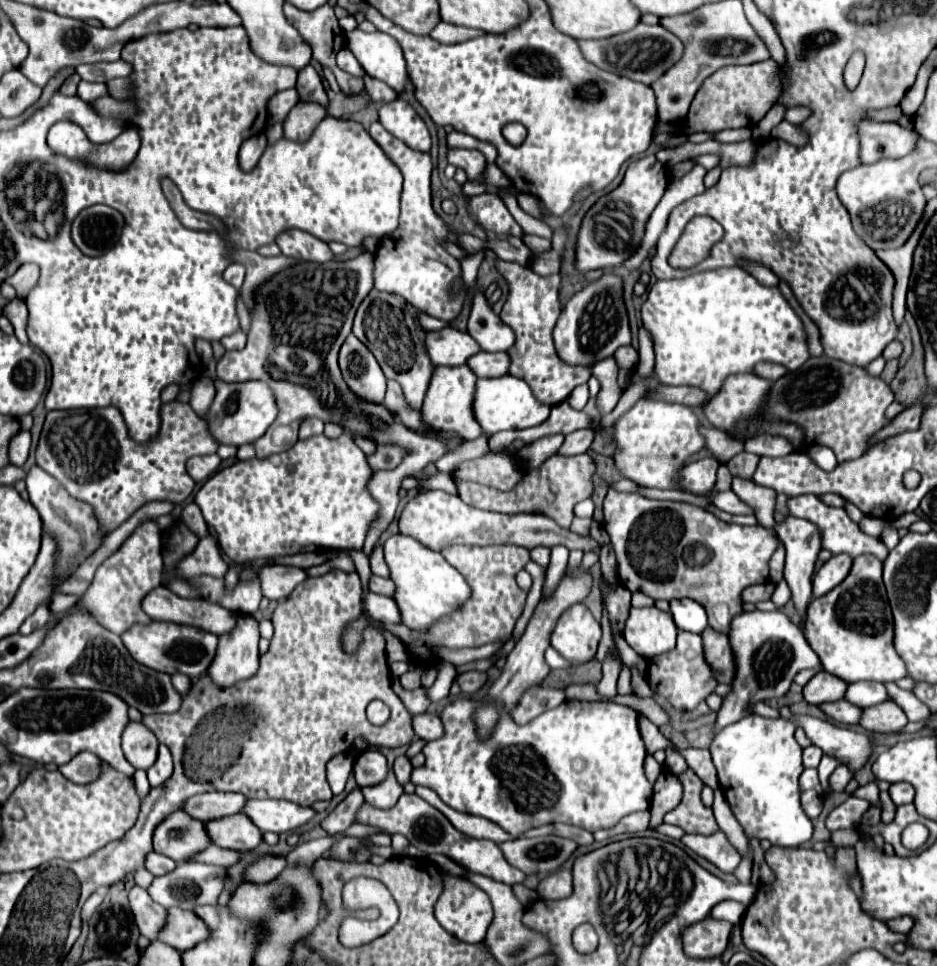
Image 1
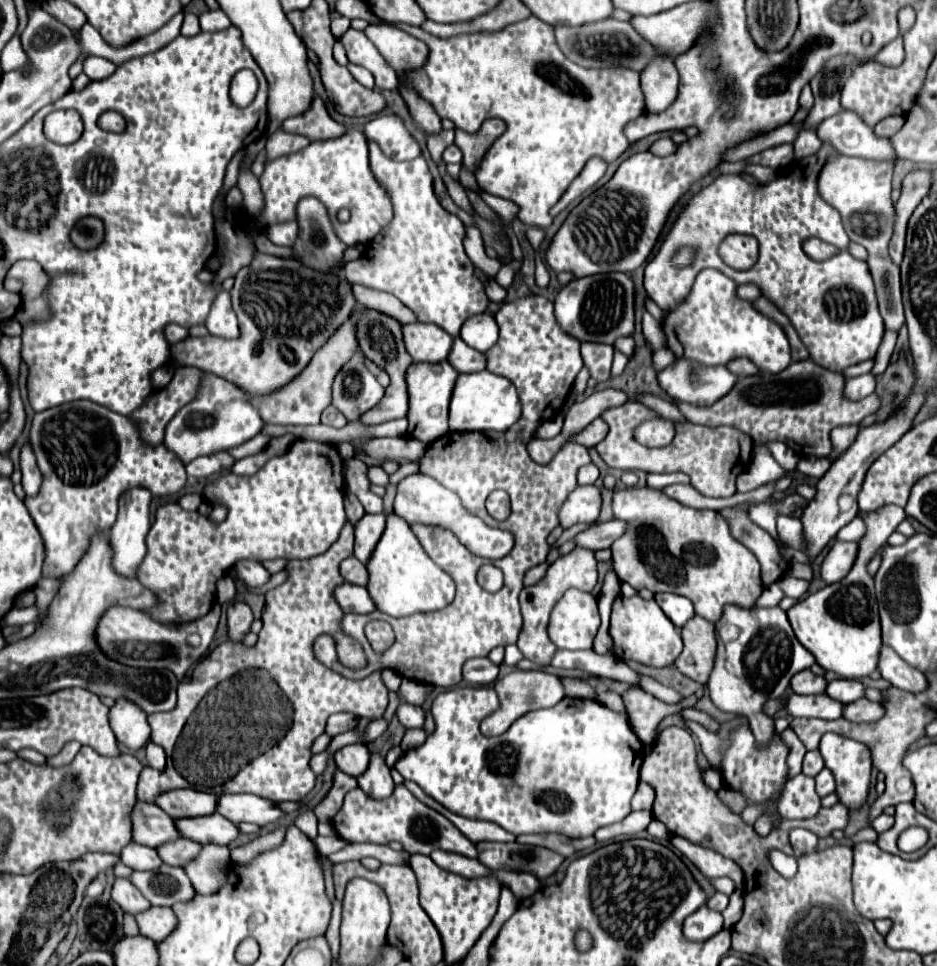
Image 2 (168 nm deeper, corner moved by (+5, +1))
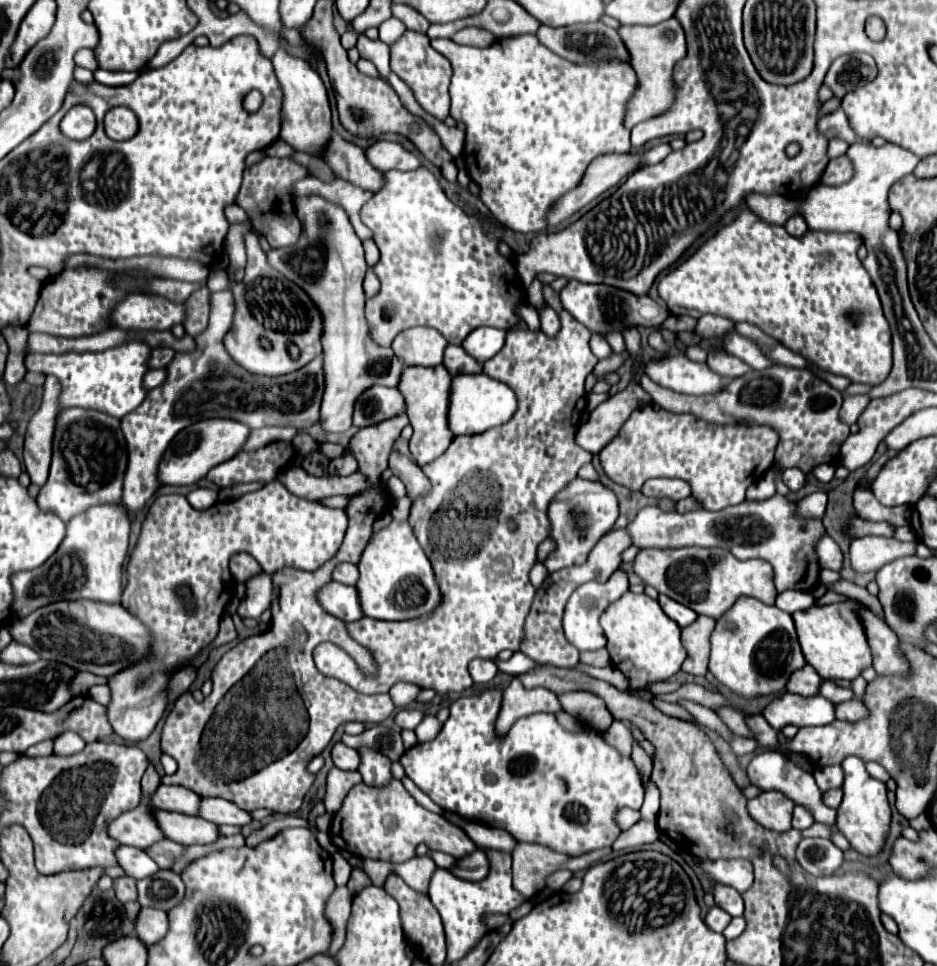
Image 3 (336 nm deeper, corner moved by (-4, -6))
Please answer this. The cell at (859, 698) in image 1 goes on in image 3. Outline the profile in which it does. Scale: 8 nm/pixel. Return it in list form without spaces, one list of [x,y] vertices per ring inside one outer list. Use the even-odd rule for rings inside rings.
[[[824,681],[824,683],[822,683],[822,687],[820,687],[820,695],[822,695],[822,697],[826,697],[828,701],[832,701],[834,705],[844,703],[844,701],[848,701],[848,699],[852,699],[852,697],[854,697],[852,689],[838,687],[838,685],[834,685],[832,681]]]

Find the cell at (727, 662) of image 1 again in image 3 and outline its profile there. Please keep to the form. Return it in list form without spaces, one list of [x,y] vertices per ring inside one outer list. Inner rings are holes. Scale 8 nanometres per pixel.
[[[700,615],[696,623],[682,629],[682,643],[688,651],[688,657],[682,665],[682,671],[692,675],[708,673],[708,655],[710,655],[710,635],[716,621],[712,617]]]

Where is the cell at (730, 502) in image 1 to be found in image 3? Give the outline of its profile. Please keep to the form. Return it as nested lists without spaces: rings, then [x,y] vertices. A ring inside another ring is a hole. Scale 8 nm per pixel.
[[[822,535],[822,537],[816,541],[816,555],[818,555],[818,561],[820,561],[822,567],[840,571],[844,557],[842,557],[840,547],[838,547],[828,535]]]

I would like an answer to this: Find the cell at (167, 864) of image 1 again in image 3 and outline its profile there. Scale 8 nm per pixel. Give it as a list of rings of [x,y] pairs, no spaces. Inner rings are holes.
[[[122,845],[116,849],[116,859],[120,863],[120,867],[126,871],[126,875],[134,877],[134,879],[144,879],[154,875],[160,867],[148,857],[146,851],[142,849],[134,849],[128,845]]]

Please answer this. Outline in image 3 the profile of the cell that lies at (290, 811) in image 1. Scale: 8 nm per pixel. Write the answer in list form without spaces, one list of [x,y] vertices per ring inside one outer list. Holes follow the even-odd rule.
[[[204,799],[200,807],[200,817],[218,825],[248,825],[252,821],[250,813],[236,807],[236,803],[226,799]]]

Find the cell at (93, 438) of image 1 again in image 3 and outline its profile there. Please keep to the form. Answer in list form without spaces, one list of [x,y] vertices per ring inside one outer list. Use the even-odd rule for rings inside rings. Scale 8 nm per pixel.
[[[64,409],[54,429],[50,477],[40,489],[36,503],[42,511],[58,515],[64,523],[86,513],[94,505],[120,505],[126,467],[128,447],[124,443],[120,419],[94,409]]]

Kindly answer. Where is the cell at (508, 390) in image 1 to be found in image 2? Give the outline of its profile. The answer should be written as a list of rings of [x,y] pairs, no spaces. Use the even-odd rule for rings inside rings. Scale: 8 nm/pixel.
[[[481,370],[475,374],[459,374],[449,406],[449,428],[453,432],[473,432],[473,430],[497,430],[503,432],[515,420],[519,420],[521,404],[515,386],[489,370]]]

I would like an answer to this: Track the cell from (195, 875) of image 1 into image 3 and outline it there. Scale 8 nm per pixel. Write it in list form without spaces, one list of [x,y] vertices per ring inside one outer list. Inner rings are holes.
[[[158,871],[152,877],[138,881],[138,903],[142,907],[154,907],[162,911],[170,911],[178,903],[182,903],[186,895],[186,885],[180,875],[174,871]]]

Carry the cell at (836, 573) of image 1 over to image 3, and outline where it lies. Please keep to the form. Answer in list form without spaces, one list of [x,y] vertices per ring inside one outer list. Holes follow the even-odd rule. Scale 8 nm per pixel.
[[[876,535],[858,537],[850,543],[848,551],[850,567],[856,573],[878,571],[892,559],[914,555],[914,547],[916,543],[900,543],[894,537],[876,537]]]

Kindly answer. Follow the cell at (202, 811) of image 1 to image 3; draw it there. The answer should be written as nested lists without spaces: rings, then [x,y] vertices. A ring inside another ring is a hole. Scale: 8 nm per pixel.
[[[160,785],[152,797],[154,807],[164,811],[184,813],[184,815],[198,815],[200,801],[202,801],[200,795],[176,785]]]

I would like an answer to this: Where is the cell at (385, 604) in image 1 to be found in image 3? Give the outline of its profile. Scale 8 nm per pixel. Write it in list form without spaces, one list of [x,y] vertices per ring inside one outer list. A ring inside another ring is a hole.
[[[332,581],[320,589],[318,601],[322,603],[324,611],[328,611],[330,615],[336,615],[342,621],[350,623],[364,617],[362,607],[360,607],[360,597],[354,587]]]

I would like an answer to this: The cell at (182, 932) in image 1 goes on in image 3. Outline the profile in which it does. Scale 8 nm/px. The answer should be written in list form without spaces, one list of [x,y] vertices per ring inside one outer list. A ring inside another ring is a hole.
[[[142,907],[136,919],[136,933],[144,945],[158,943],[168,933],[168,913],[160,909]]]

